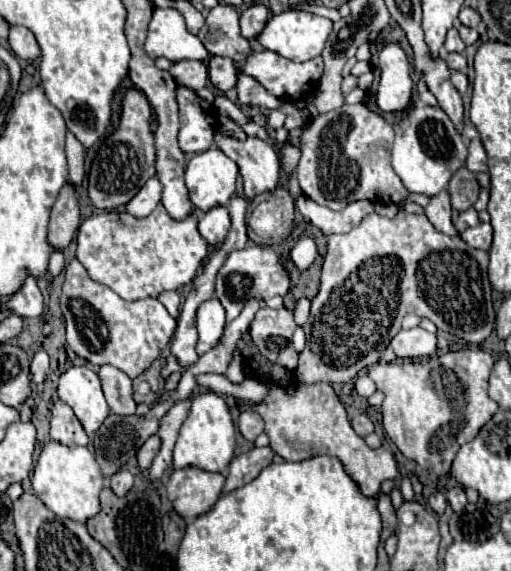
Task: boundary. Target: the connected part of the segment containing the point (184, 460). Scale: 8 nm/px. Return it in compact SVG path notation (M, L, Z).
M210 389L194 393L188 417L184 419L184 423L180 427L178 441L174 447L174 469L192 465L192 467L202 467L206 471L226 473L226 469L234 457L234 447L236 447L234 433L236 433L236 429L234 429L226 401Z

